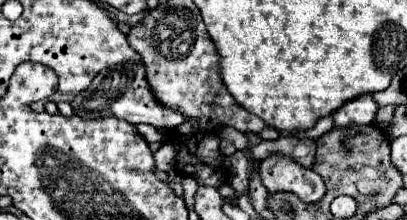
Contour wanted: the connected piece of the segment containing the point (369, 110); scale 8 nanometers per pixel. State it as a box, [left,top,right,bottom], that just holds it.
[333,95,377,127]

